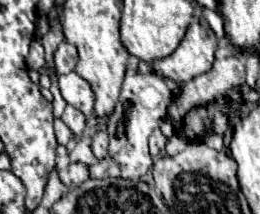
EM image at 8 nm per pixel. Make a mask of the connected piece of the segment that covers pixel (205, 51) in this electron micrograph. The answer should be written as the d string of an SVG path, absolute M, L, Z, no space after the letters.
M194 19L176 47L176 51L164 59L154 59L148 63L150 71L162 79L172 79L176 83L186 83L206 71L210 71L214 63L216 51L216 35L212 29L198 25Z

